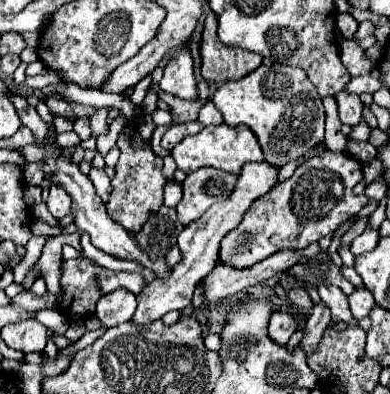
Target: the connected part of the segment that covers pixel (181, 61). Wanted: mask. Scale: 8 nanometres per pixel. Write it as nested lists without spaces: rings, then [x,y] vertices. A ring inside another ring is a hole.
[[[186,45],[182,49],[178,49],[178,55],[166,65],[164,77],[160,81],[160,91],[170,93],[178,99],[186,99],[186,101],[198,99],[192,57],[190,57]]]

